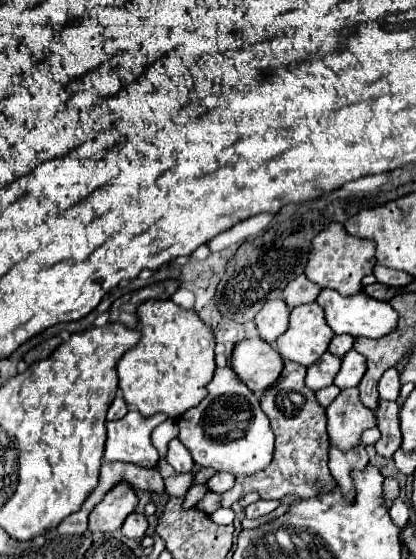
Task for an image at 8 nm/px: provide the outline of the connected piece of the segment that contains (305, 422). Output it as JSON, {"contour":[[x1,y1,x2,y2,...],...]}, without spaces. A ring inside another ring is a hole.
{"contour":[[284,361,284,371,280,379,270,385,262,397,260,405,266,417,270,419,270,427,276,435,276,447,272,463,254,477,236,477,236,485,222,495,222,507,230,507,246,493,258,493,260,499,296,499,296,497,312,497,316,489,312,489,314,483,320,483,320,487,332,489,334,477,328,471,328,433,326,433,326,413,318,405,314,391,310,391,304,385,306,367]]}

